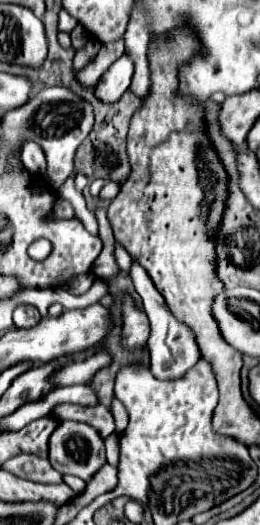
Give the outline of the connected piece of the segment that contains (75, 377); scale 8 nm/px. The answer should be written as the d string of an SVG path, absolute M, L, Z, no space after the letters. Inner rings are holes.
M97 353L87 359L73 359L73 363L67 363L61 367L61 371L55 371L51 377L51 383L57 387L63 385L73 385L73 383L87 383L97 369L109 365L109 355L107 353Z

